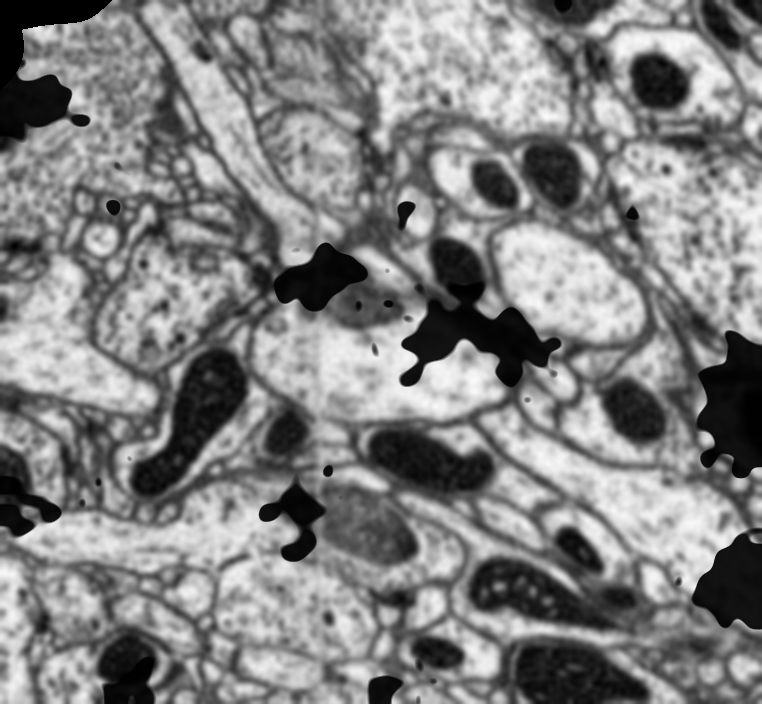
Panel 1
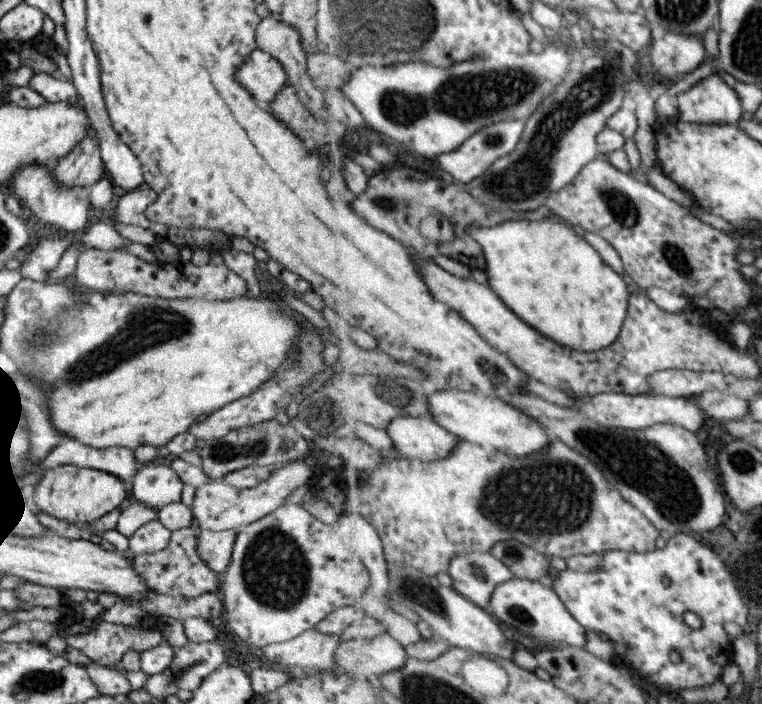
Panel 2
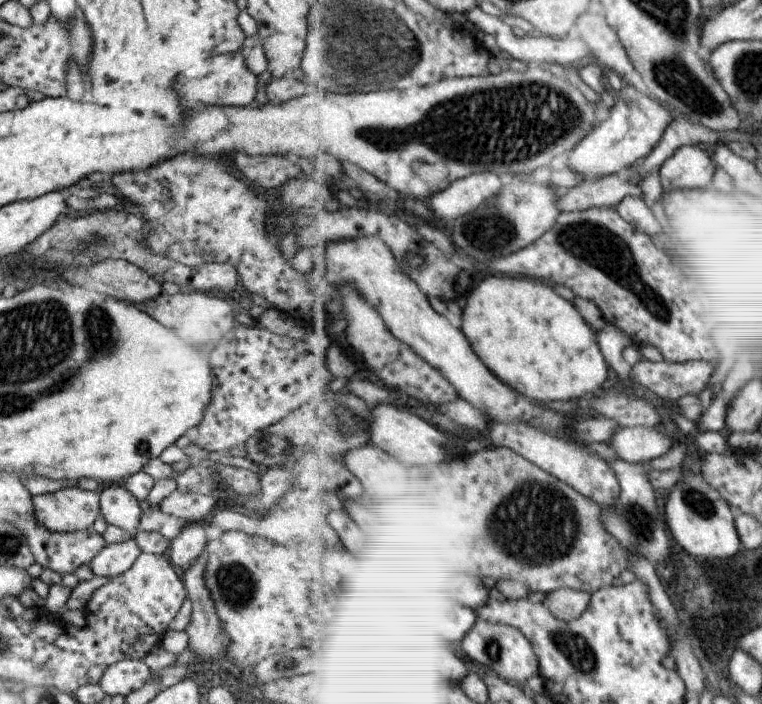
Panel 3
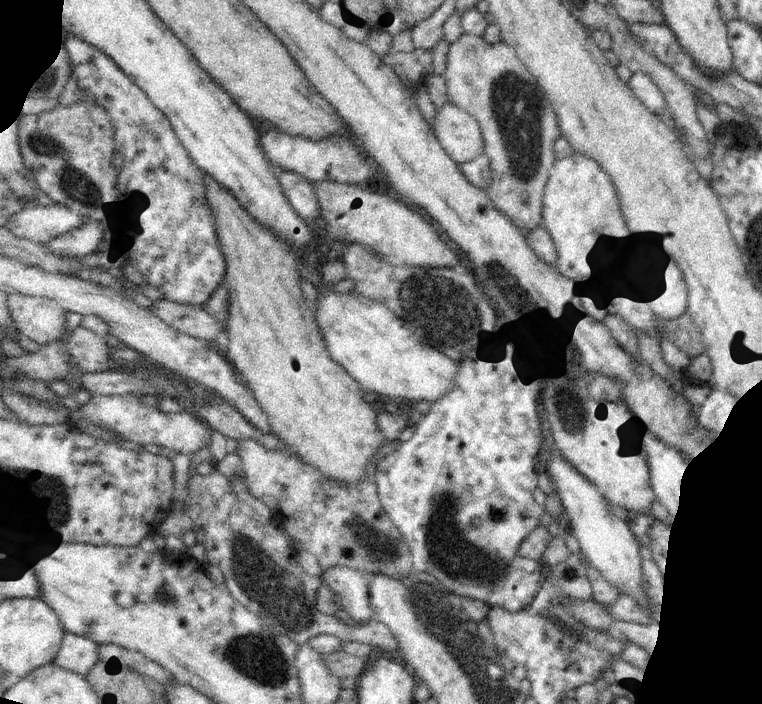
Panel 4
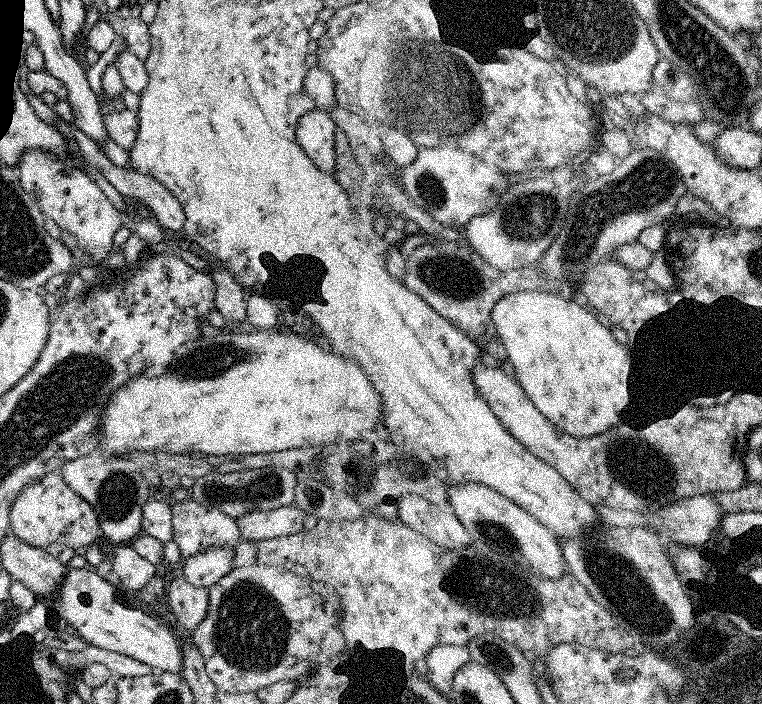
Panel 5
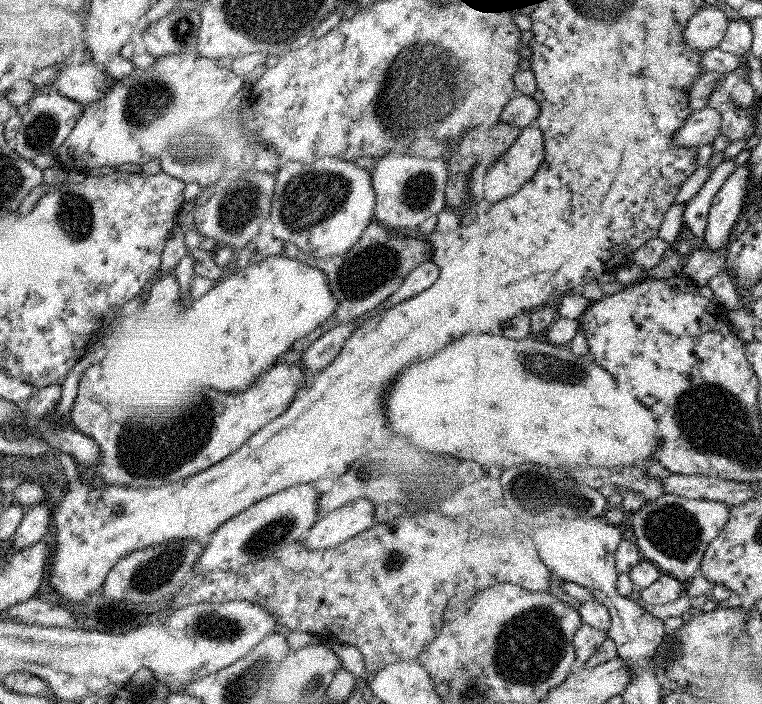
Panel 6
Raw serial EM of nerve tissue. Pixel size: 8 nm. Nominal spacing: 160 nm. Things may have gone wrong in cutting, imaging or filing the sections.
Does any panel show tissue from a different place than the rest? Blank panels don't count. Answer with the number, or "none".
4

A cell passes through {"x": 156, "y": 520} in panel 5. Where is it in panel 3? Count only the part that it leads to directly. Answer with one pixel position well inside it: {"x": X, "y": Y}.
{"x": 119, "y": 508}

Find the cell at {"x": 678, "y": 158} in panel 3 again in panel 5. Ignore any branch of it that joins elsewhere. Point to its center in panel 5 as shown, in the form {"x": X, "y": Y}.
{"x": 742, "y": 195}

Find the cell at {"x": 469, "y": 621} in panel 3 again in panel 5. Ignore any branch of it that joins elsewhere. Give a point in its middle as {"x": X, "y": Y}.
{"x": 444, "y": 661}

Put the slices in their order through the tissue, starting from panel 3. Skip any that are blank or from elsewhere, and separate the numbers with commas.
3, 2, 5, 6, 1

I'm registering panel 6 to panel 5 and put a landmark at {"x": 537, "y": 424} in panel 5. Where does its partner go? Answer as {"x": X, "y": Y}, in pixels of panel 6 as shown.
{"x": 278, "y": 402}

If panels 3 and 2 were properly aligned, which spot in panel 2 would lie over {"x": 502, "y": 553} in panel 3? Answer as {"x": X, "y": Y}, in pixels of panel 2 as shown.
{"x": 537, "y": 512}

